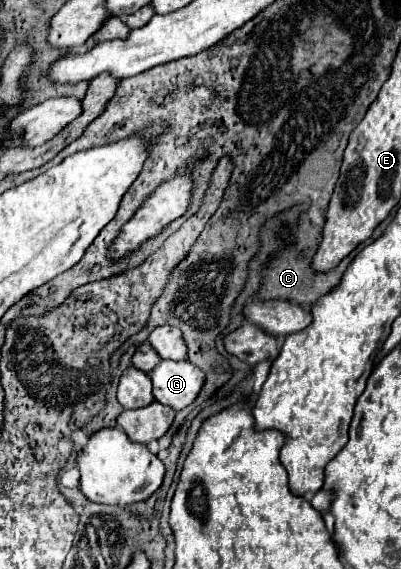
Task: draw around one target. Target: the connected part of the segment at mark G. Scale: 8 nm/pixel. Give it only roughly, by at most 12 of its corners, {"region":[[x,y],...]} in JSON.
{"region":[[190,361],[150,371],[154,397],[176,411],[194,403],[204,373]]}

